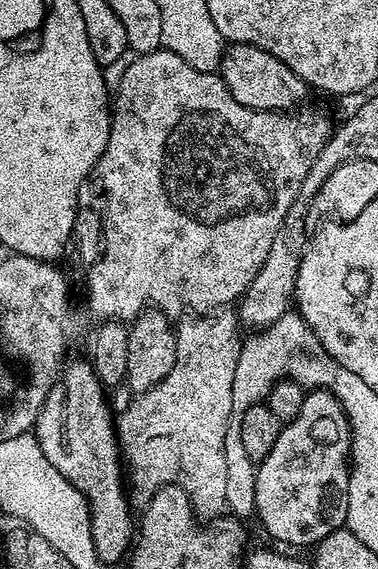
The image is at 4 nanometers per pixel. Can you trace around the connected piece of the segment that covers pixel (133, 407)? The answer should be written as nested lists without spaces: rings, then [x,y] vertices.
[[[232,310],[181,319],[176,328],[174,370],[170,370],[170,374],[149,392],[141,392],[132,398],[127,410],[119,413],[115,421],[116,435],[126,465],[126,484],[137,505],[147,504],[159,488],[173,484],[188,495],[197,517],[216,518],[223,513],[220,511],[228,500],[228,427],[234,424],[234,366],[238,366],[242,343],[240,332],[242,325]]]

